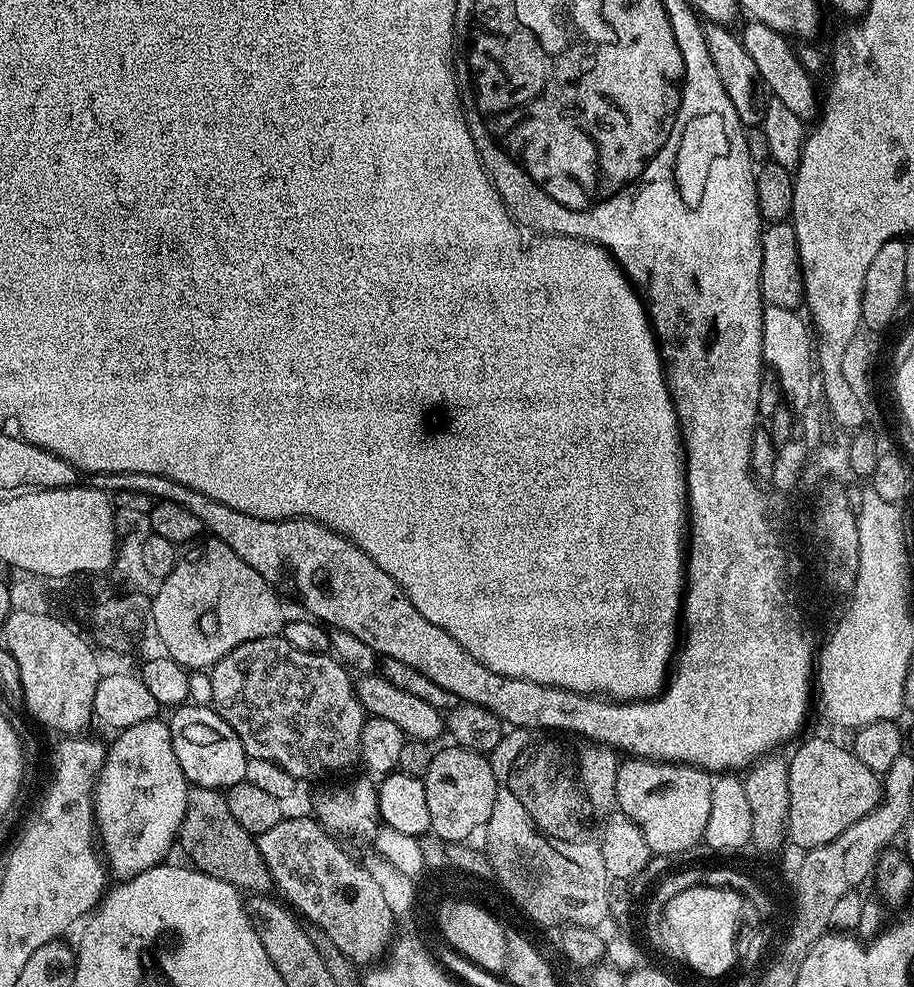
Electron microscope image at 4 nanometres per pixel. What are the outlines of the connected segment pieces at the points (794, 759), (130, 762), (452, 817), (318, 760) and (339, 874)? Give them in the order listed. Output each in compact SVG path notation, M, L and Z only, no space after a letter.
M808 740L788 760L788 822L786 836L800 850L817 848L838 838L847 827L880 806L882 791L881 777L866 762L852 753L851 747L835 744L832 740Z
M156 717L123 729L107 749L93 792L98 836L109 868L125 880L163 863L187 812L190 785L178 764L171 725Z
M459 746L444 748L433 755L422 777L426 790L426 806L430 809L430 832L450 843L471 841L476 831L483 829L492 816L496 801L496 779L492 761L483 752Z
M283 635L258 638L254 642L246 642L234 650L230 650L230 654L223 656L213 666L210 675L213 682L213 705L216 712L231 726L234 734L238 734L238 738L250 758L266 758L266 762L278 762L278 766L282 766L282 770L294 774L297 782L316 780L319 776L328 776L331 772L340 772L343 768L350 767L355 760L359 761L361 759L360 739L362 738L366 713L356 693L353 673L341 664L334 655L298 650L294 646L290 646L290 642L286 642Z
M291 816L255 837L272 875L275 891L280 891L279 895L308 924L317 924L326 930L331 941L352 963L375 965L387 953L394 939L394 917L386 906L382 886L371 867L363 868L318 819Z

